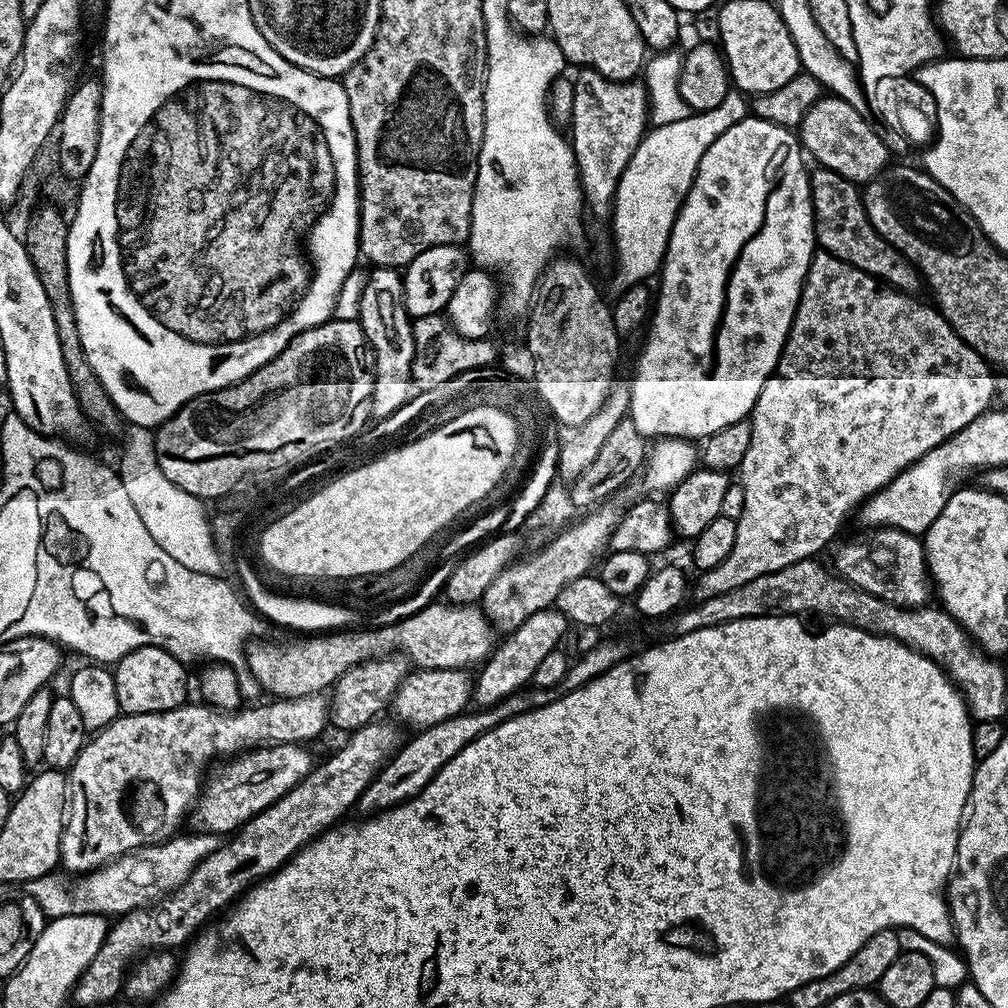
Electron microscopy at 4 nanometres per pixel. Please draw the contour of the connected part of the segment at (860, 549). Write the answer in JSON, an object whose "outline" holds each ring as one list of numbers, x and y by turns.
{"outline":[[888,527,872,528,864,534,846,541,837,550,834,563,836,575,866,590,866,594,874,594,891,604,903,608,925,607,929,603,928,595,933,595,934,585,928,574,923,539,919,535]]}

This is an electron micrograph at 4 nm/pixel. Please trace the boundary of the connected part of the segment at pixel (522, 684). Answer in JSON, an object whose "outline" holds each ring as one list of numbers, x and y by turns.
{"outline":[[553,606,543,608,522,626,518,626,512,632,503,637,504,641,497,643,492,649,492,655,479,665,478,671,474,676,474,700,481,708,488,708,491,704,502,702,510,694,519,692,532,684,534,669,546,658,546,654,557,651,564,640,564,635,570,629,570,621,559,608]]}

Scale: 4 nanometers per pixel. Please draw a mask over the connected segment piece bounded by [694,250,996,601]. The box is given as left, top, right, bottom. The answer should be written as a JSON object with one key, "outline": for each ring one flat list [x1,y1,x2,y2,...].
{"outline":[[820,250,813,255,796,307,796,316,792,320,792,329,788,332,776,369,766,378,762,394,758,394,756,405,750,413,750,450,746,450,746,458,742,458,738,469,738,483,744,491,744,509,735,520,738,535,734,537,734,550,730,550,730,558,726,558,722,566,714,566,714,570,699,573,700,581,697,584,695,581,694,584,694,596,696,592,697,601,714,598,714,594,726,594,726,590,735,590,737,586,751,582,753,578,762,578,762,574,782,570,782,566,819,557,819,552,839,534,844,519,848,515,851,517,864,501,876,492,884,490,900,472,907,470,928,451,934,450,940,443,958,434,963,427,970,425,970,422,993,407,992,395,996,392,996,380,992,377,992,365,982,359,951,328,942,313,935,307,927,308,926,305,919,304,918,300,889,287,888,284,860,270,858,266,842,262,834,254]]}

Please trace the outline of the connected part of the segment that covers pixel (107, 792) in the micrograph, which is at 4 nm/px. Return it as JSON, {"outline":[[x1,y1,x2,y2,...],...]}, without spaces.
{"outline":[[317,694,293,700,272,698,261,708,244,706,237,711,221,711,204,702,185,702,165,712,117,716,99,729,93,740,91,737,85,743,72,767,67,769,68,798,60,843,60,864,68,867,72,874,83,874,110,864,145,844,171,840,181,831,180,823,183,820,185,823,191,813,202,791,202,777,209,771,211,760,231,758,265,744,309,742,322,735,324,727,327,729,330,724,330,700,326,697]]}

